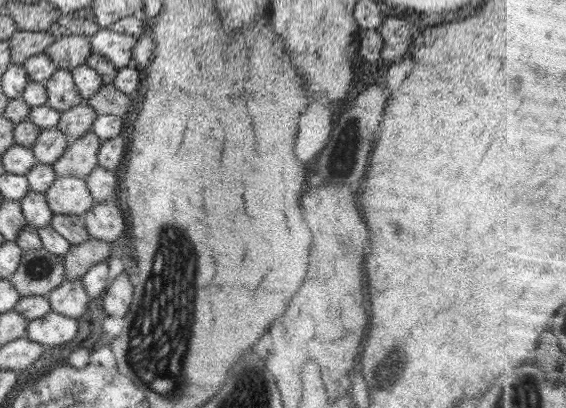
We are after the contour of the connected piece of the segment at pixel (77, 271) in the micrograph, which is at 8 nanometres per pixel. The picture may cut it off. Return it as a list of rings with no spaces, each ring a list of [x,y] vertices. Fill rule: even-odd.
[[[88,238],[82,244],[70,246],[68,253],[64,255],[66,279],[68,281],[81,279],[92,266],[106,261],[110,251],[110,243],[92,238]]]

